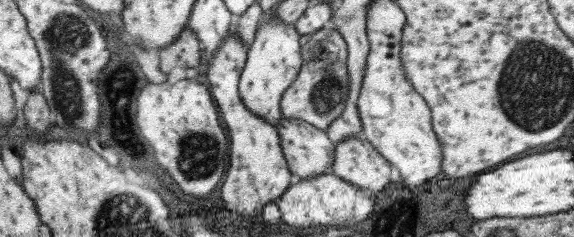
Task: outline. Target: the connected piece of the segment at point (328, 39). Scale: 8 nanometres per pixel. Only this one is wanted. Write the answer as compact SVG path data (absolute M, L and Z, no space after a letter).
M331 25L319 28L298 49L301 66L293 83L283 91L279 99L280 114L288 120L303 120L321 131L342 114L349 92L347 77L346 44L342 36Z

